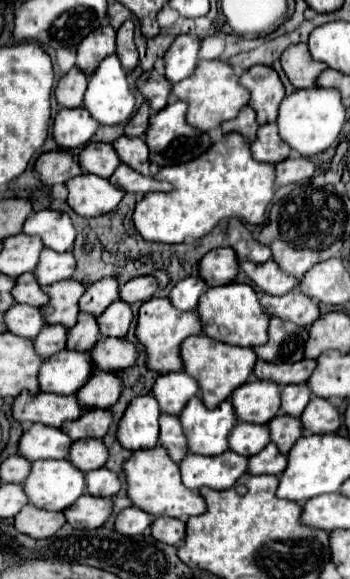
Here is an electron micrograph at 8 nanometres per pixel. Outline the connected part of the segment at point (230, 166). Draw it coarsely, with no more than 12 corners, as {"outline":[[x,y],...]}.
{"outline":[[237,132],[159,168],[171,192],[135,206],[145,240],[179,244],[217,222],[265,222],[275,166]]}

